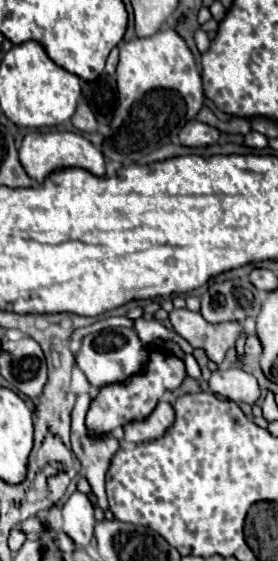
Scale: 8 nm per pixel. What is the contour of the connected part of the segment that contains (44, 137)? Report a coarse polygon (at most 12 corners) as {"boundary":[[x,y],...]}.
{"boundary":[[31,132],[19,160],[37,182],[63,168],[105,176],[105,156],[75,132]]}

